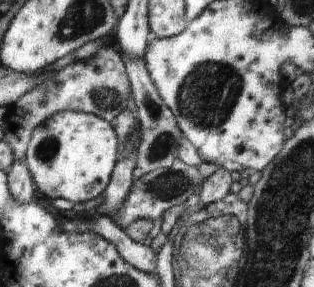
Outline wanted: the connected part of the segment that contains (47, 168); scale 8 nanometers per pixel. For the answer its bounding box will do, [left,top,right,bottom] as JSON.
[26,111,117,203]

